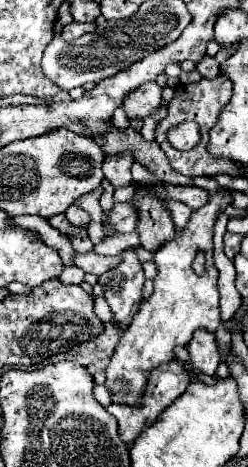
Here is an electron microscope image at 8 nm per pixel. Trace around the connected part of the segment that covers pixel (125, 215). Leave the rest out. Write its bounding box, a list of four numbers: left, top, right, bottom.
[102,202,138,232]

